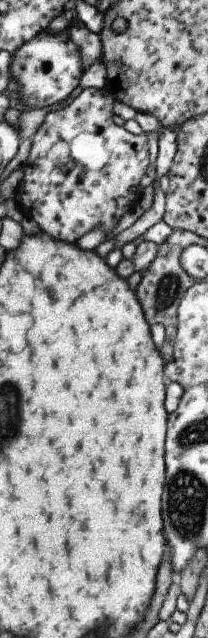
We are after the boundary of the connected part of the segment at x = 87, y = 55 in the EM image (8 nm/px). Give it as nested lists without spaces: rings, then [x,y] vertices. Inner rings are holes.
[[[81,18],[77,20],[76,23],[67,25],[66,29],[69,40],[79,48],[79,58],[81,58],[83,72],[85,72],[92,63],[101,61],[102,47],[99,34],[90,32],[84,26]]]

